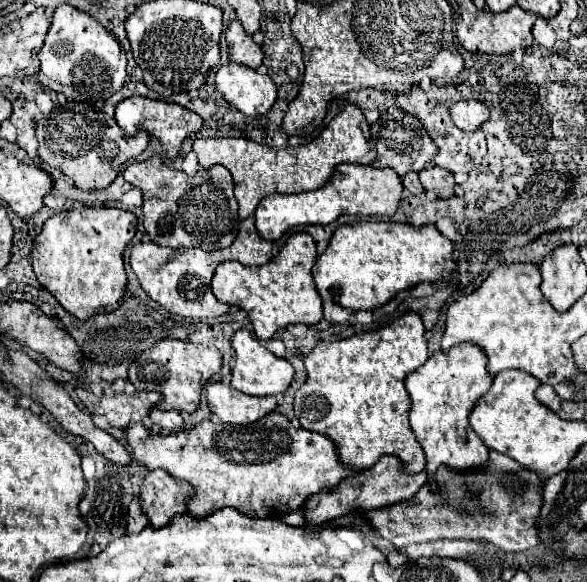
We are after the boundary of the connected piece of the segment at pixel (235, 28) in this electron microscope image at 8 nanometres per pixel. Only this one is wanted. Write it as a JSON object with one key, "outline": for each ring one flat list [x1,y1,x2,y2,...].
{"outline":[[231,22,227,28,227,46,229,46,229,58,231,62,257,68,263,60,261,46,243,30,241,22]]}

